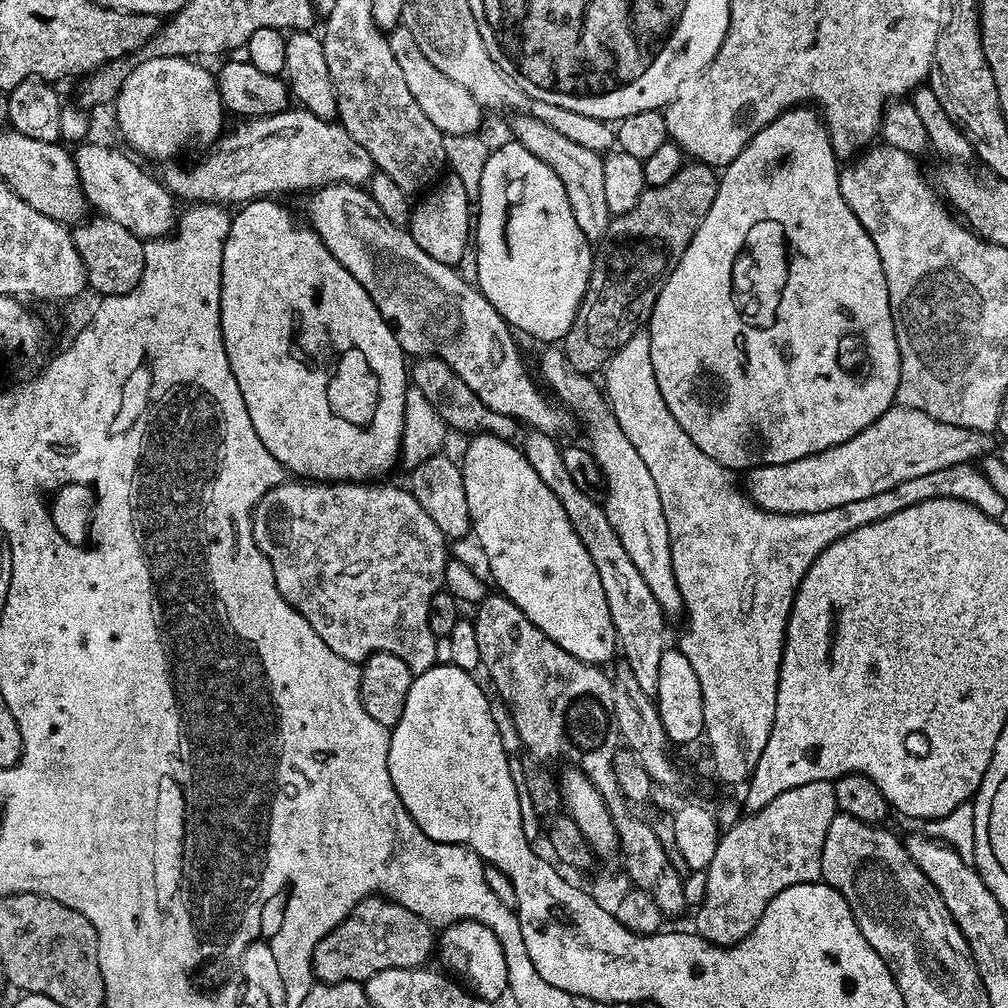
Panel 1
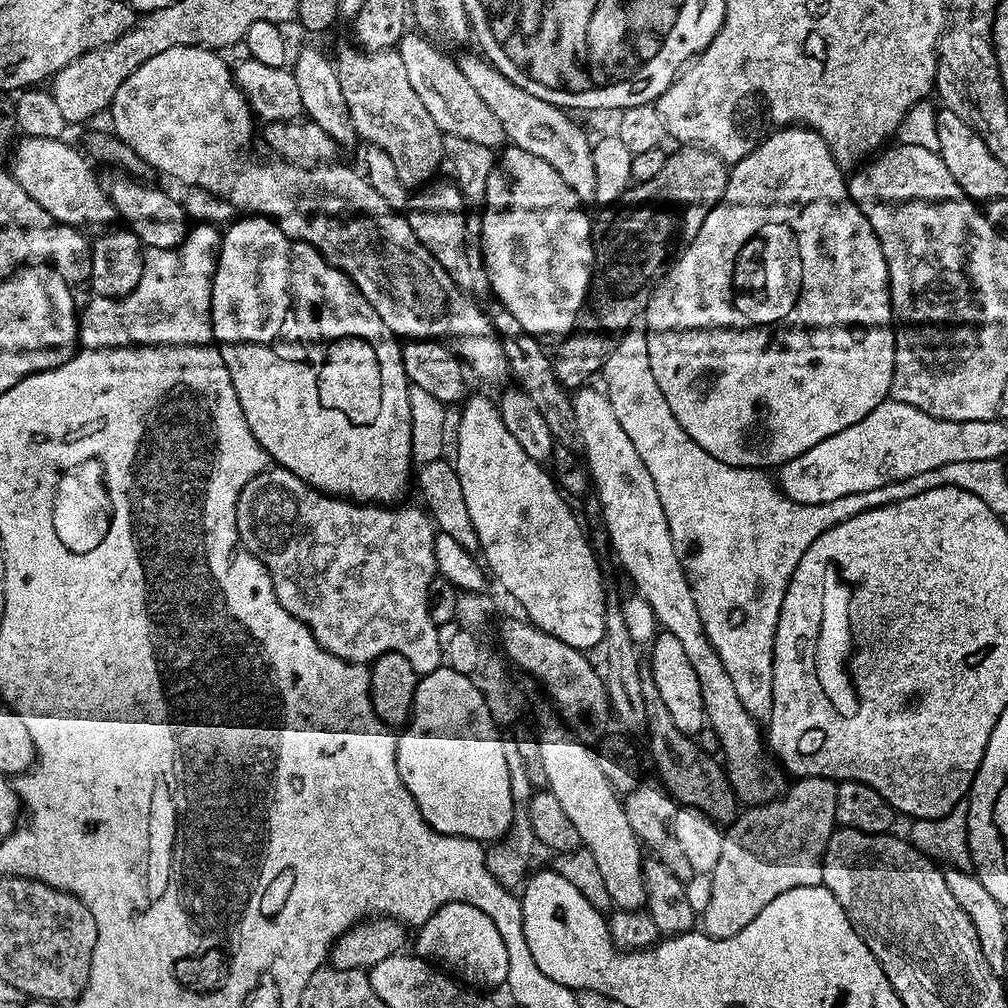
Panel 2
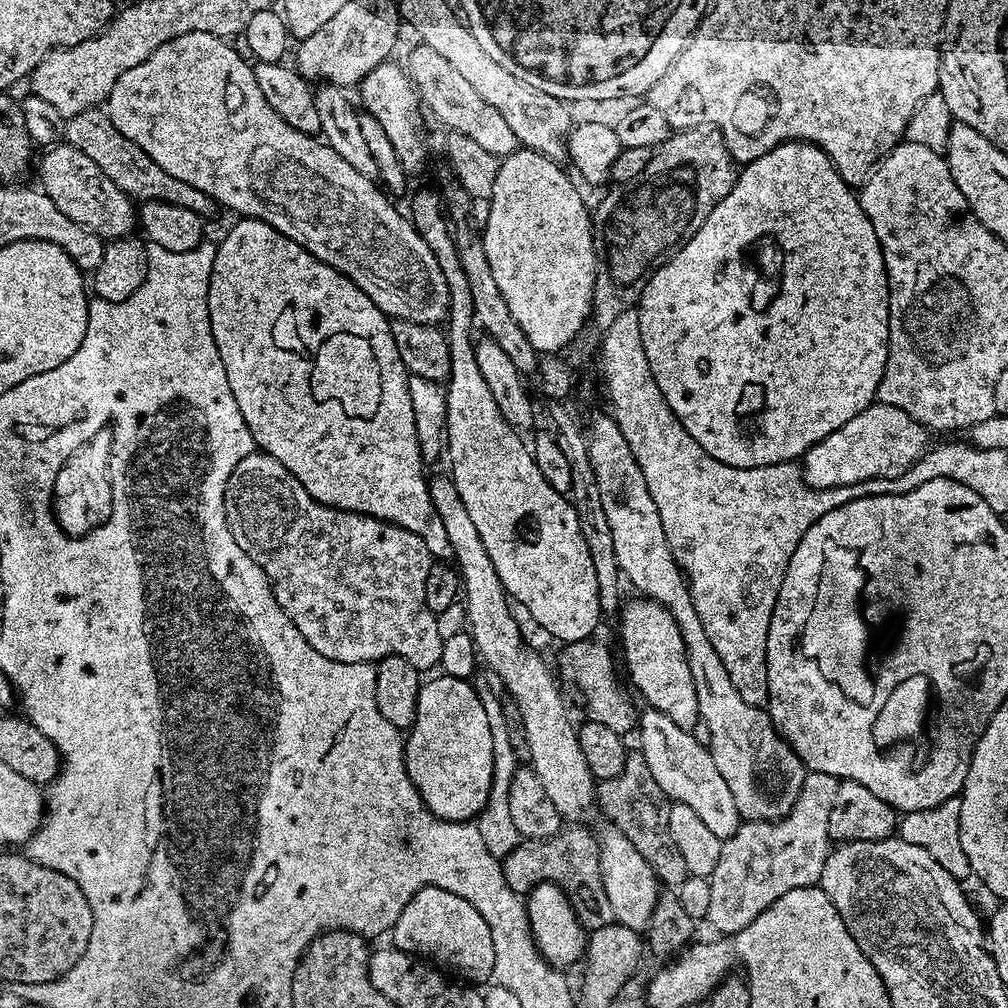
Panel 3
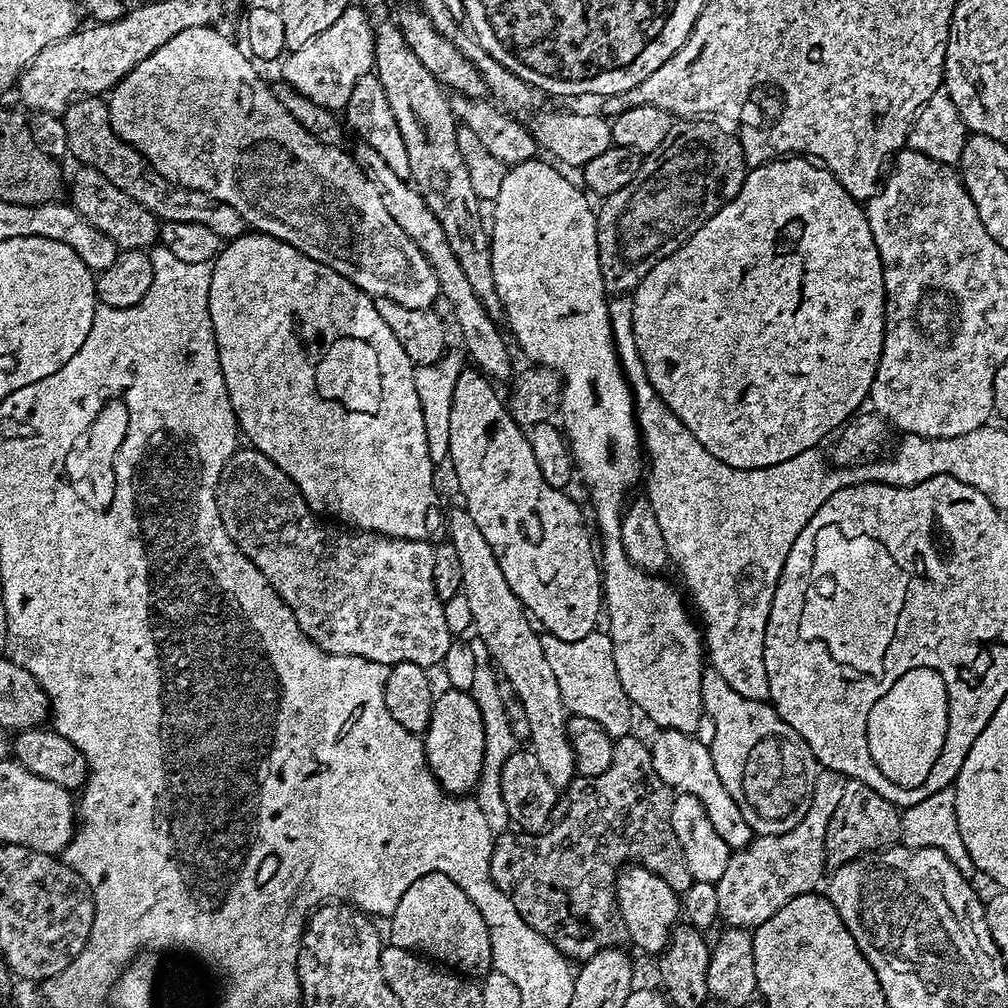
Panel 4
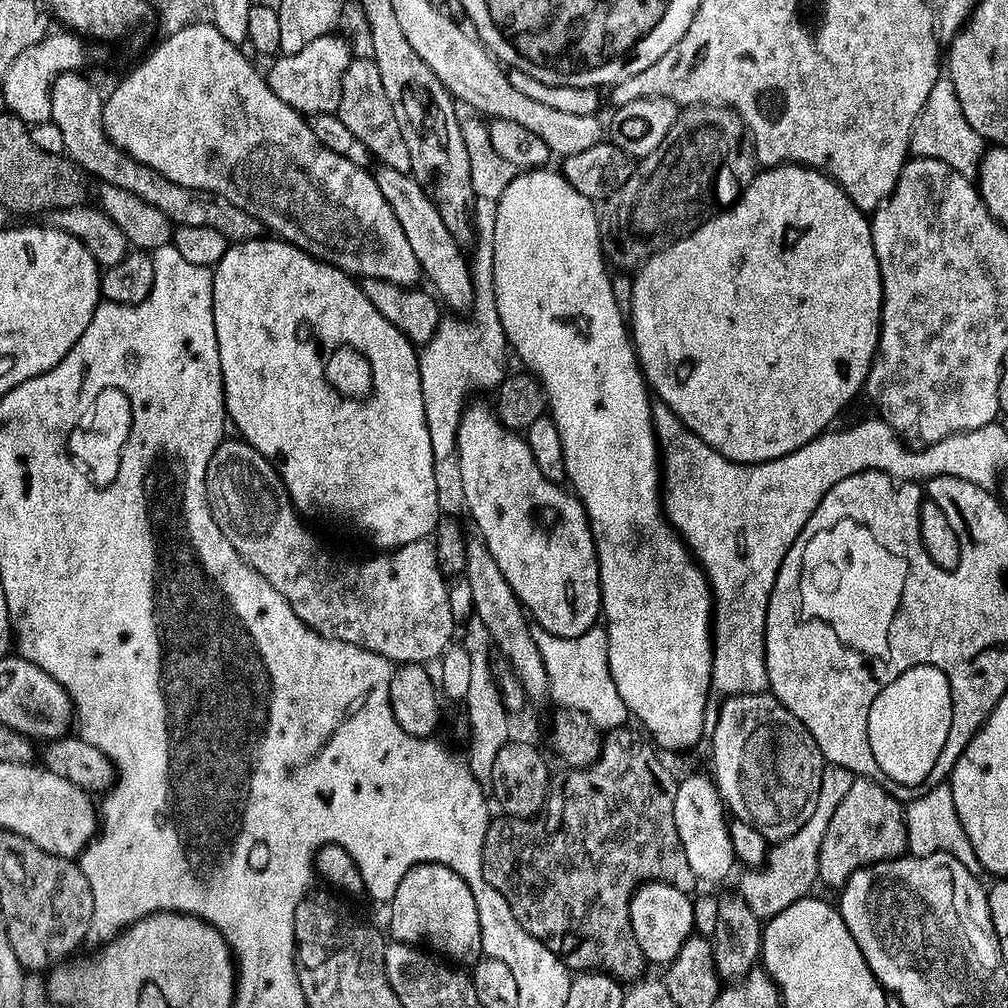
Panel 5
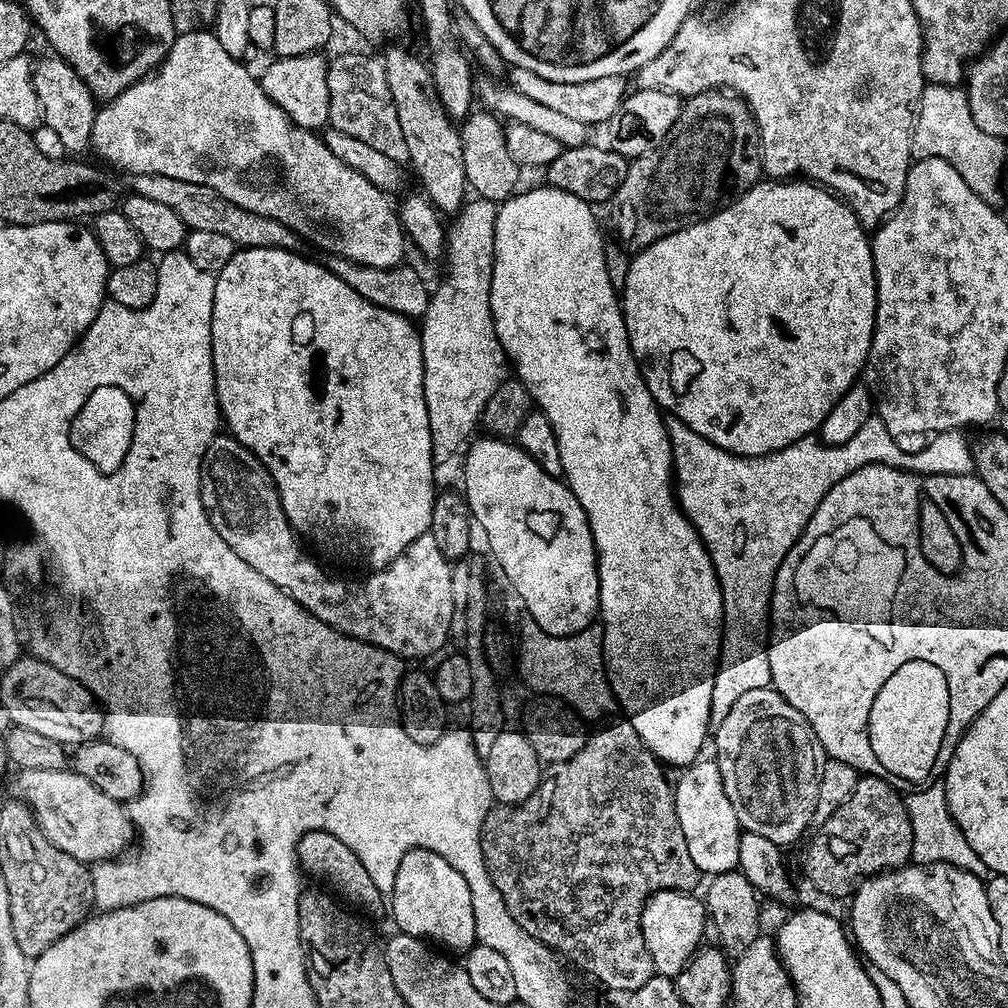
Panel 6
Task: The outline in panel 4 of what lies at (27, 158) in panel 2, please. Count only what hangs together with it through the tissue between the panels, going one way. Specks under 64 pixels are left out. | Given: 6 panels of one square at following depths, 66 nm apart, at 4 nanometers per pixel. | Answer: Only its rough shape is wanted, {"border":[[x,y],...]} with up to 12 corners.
{"border":[[85,166],[70,203],[117,249],[151,249],[161,221]]}

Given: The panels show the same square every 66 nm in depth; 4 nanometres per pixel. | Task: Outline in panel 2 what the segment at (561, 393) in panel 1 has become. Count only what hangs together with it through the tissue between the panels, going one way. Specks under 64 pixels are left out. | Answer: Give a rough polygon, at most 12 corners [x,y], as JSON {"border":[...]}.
{"border":[[607,392],[571,393],[616,560],[682,642],[737,801],[785,791]]}

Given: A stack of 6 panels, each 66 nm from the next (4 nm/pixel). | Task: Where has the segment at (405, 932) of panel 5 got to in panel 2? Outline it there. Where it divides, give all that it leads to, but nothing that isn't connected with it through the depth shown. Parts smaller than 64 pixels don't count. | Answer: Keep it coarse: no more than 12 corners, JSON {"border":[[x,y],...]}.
{"border":[[433,908],[415,955],[465,985],[507,981],[506,944],[482,910]]}

